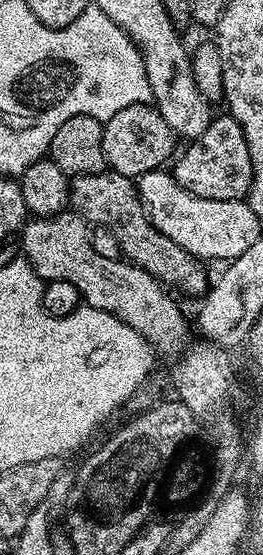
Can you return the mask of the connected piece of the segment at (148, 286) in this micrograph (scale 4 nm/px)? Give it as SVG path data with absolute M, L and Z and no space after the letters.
M66 210L59 215L31 219L22 230L20 248L44 281L72 282L82 295L85 307L110 312L120 318L120 322L132 326L132 330L140 333L152 346L159 344L166 348L169 344L180 343L186 336L186 316L181 306L152 274L125 258L113 260L96 254L90 241L91 231L87 221Z

